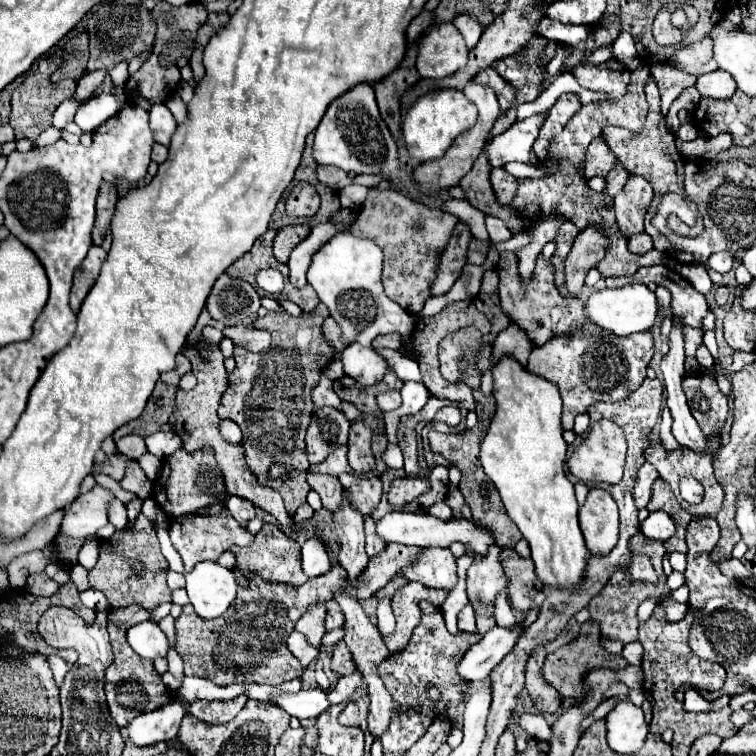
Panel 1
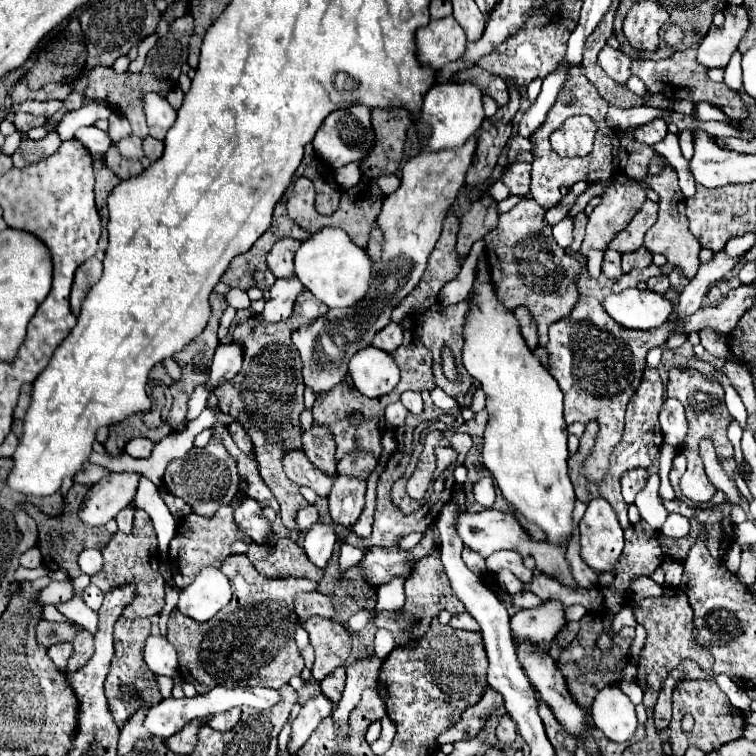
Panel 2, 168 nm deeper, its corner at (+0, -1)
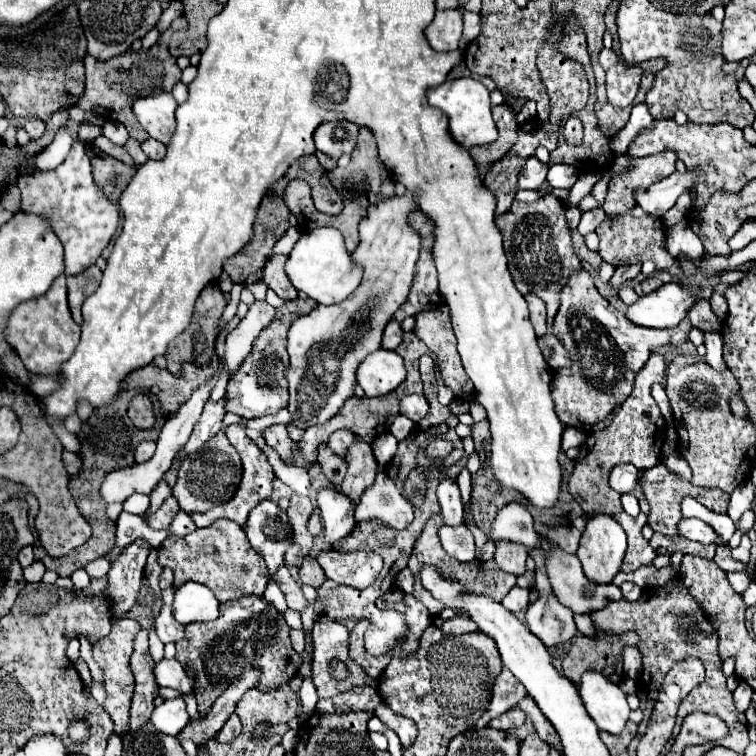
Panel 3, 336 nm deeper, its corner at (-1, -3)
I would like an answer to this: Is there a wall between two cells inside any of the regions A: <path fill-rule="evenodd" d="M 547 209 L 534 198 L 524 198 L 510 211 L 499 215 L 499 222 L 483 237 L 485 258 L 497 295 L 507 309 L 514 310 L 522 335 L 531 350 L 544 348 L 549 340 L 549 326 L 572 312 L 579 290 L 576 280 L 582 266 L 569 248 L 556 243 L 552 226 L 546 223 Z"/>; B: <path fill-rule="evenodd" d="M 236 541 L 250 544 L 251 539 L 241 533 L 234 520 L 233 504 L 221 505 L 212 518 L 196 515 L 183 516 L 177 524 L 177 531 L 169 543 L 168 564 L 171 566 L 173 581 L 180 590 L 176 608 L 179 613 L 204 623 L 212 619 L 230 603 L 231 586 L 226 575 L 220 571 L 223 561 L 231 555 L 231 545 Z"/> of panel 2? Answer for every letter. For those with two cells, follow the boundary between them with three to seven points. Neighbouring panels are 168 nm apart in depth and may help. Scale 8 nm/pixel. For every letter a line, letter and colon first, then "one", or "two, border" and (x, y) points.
A: two, border (513, 309), (523, 304), (530, 311), (536, 325), (538, 346)
B: two, border (218, 568), (206, 566), (186, 586), (179, 589)

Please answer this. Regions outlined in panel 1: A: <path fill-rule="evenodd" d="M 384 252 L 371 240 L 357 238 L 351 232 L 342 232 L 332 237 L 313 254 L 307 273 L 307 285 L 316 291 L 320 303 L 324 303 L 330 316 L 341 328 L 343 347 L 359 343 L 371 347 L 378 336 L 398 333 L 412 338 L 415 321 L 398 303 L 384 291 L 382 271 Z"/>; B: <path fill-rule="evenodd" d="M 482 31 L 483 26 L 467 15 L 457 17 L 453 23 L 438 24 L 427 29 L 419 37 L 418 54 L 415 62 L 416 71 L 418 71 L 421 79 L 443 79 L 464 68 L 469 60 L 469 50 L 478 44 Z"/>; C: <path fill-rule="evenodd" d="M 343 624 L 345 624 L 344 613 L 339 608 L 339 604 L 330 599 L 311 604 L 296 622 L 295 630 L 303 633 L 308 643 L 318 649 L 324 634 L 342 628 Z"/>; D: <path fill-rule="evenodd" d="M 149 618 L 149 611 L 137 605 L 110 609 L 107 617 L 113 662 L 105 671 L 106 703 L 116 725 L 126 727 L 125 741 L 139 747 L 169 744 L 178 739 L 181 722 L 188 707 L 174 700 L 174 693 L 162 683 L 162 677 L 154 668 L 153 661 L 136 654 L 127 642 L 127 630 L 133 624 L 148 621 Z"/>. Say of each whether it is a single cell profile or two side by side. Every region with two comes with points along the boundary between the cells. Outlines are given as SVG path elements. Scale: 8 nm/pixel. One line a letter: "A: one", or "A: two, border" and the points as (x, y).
A: one
B: two, border (453, 22), (453, 25), (459, 31), (465, 45), (469, 49)
C: two, border (325, 601), (324, 629), (326, 631)
D: two, border (174, 700), (156, 709), (144, 711), (126, 727)

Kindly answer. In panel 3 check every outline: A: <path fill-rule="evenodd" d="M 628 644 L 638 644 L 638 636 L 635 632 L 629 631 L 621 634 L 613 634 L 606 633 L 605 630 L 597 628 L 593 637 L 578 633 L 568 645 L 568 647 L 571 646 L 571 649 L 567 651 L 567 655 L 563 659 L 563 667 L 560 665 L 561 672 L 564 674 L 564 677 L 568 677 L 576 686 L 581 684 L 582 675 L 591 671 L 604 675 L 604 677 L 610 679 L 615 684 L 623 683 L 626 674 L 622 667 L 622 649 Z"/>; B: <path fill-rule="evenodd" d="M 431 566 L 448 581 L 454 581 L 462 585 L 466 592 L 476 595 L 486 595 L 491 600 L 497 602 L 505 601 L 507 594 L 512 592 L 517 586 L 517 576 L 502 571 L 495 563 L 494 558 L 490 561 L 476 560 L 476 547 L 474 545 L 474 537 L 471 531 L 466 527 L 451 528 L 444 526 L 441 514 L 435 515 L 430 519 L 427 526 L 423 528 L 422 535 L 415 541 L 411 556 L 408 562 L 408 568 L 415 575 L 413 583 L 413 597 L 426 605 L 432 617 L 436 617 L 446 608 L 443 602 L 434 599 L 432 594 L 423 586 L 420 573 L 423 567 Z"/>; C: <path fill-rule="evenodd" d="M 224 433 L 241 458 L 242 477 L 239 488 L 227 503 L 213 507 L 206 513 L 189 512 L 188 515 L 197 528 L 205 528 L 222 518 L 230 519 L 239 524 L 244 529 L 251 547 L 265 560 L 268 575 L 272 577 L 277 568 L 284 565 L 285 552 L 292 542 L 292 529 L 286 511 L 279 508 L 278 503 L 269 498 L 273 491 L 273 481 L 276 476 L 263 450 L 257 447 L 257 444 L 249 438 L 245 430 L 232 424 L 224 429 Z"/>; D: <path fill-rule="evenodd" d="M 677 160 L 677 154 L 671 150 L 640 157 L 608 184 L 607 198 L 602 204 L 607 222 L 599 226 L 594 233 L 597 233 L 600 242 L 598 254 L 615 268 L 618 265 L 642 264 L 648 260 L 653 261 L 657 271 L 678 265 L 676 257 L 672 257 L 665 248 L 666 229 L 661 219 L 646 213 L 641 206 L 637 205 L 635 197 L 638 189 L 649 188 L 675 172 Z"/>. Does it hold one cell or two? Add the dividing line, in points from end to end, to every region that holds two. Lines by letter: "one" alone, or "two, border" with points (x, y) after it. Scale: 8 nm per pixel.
A: one
B: two, border (443, 526), (437, 531), (440, 545), (454, 558), (461, 561), (475, 560)
C: two, border (269, 499), (261, 500), (248, 513), (243, 527)
D: two, border (637, 206), (622, 214), (607, 221)

